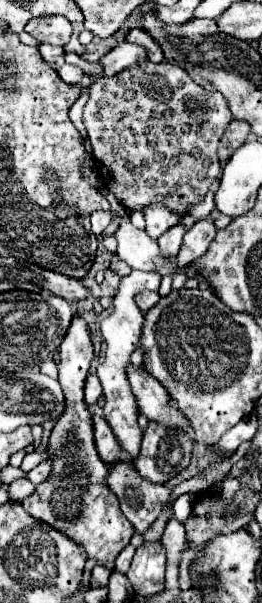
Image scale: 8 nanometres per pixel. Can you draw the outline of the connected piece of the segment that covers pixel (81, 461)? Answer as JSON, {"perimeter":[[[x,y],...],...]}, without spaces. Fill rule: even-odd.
{"perimeter":[[[76,314],[66,338],[60,344],[60,362],[58,362],[58,382],[64,392],[64,412],[56,420],[50,440],[48,454],[52,462],[50,478],[38,484],[34,494],[24,498],[20,504],[34,518],[50,524],[58,532],[66,534],[74,544],[86,550],[86,558],[102,564],[106,568],[114,568],[114,560],[122,548],[130,544],[134,534],[134,526],[122,514],[118,506],[118,498],[108,490],[108,474],[110,468],[98,456],[94,446],[94,426],[92,414],[84,400],[84,382],[88,376],[90,362],[94,358],[92,342],[88,334],[86,322]]]}

